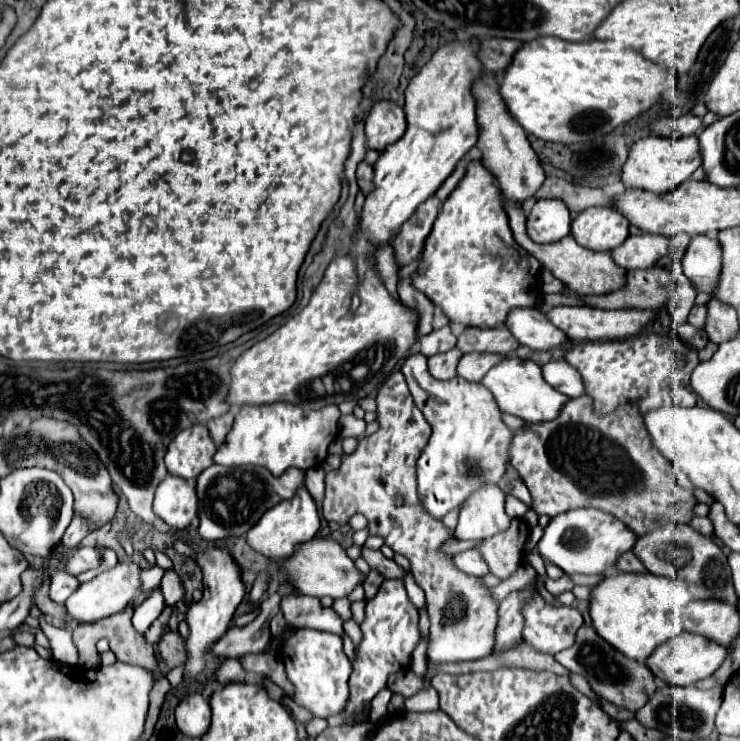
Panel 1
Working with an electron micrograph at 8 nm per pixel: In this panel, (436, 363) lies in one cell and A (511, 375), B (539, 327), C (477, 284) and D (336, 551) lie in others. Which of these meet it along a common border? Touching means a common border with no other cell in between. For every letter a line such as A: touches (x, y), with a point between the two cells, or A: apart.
A: apart
B: apart
C: apart
D: apart

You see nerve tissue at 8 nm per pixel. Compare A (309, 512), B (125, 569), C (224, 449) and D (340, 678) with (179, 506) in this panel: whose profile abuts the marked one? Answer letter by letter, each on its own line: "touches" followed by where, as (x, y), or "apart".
A: apart
B: apart
C: apart
D: apart

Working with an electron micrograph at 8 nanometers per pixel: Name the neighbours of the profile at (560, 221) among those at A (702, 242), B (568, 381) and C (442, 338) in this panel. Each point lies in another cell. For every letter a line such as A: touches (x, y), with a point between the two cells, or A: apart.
A: apart
B: apart
C: apart

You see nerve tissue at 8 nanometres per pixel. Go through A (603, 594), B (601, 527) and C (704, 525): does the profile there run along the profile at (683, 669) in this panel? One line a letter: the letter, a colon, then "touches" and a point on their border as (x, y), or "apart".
A: touches (662, 643)
B: apart
C: apart

